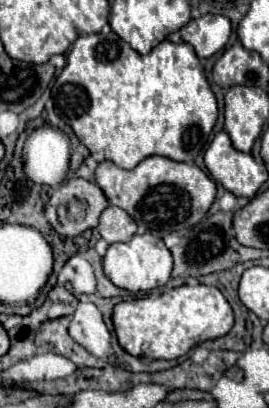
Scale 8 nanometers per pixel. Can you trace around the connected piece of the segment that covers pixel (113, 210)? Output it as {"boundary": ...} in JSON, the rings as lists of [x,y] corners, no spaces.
{"boundary":[[[110,205],[100,215],[98,231],[106,243],[128,241],[136,233],[136,223],[124,209]]]}

